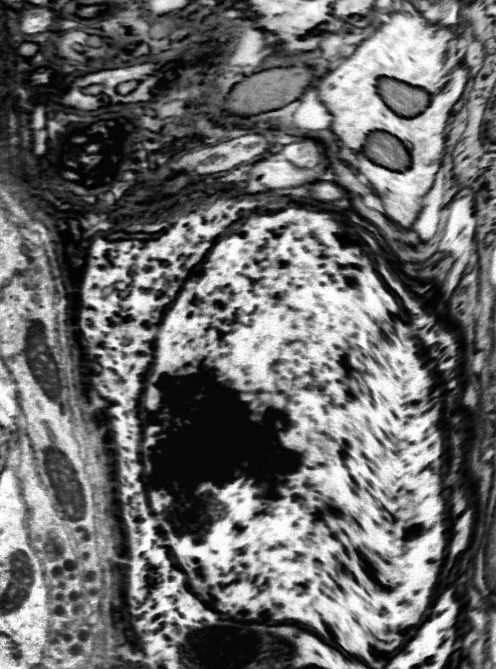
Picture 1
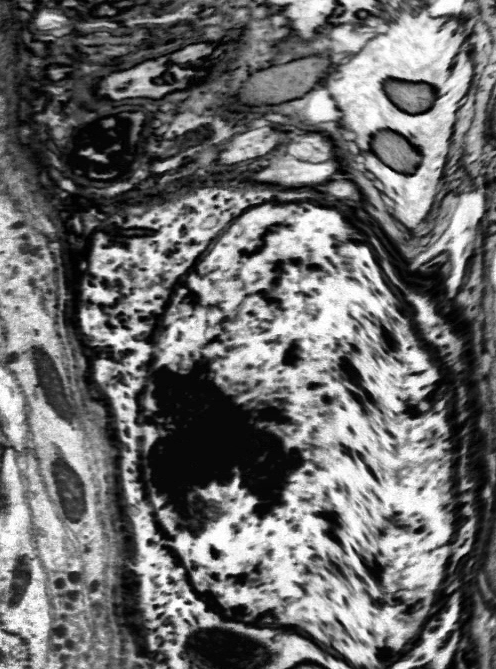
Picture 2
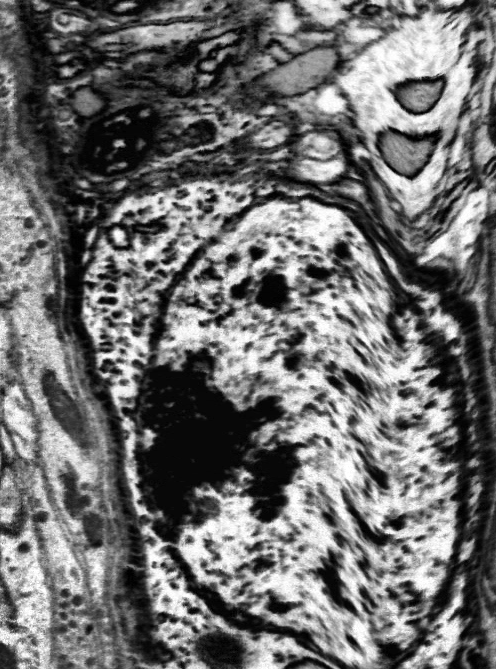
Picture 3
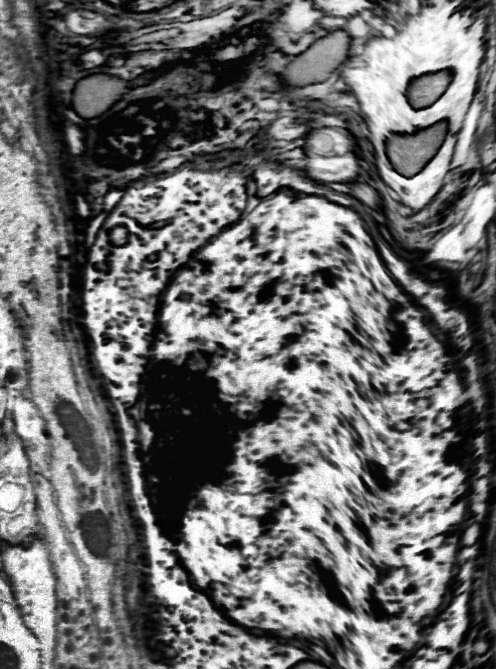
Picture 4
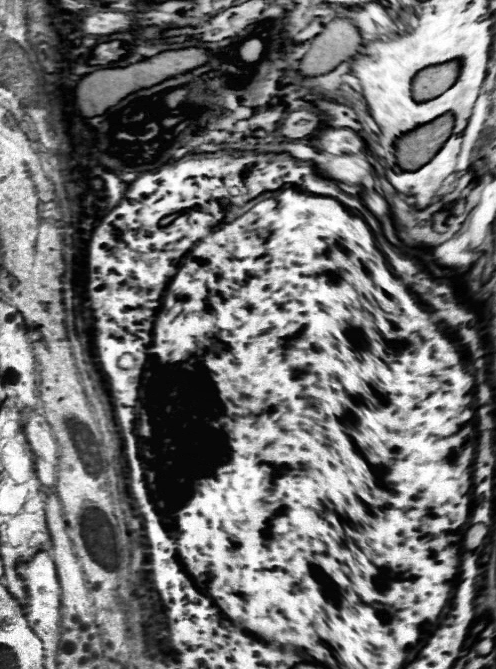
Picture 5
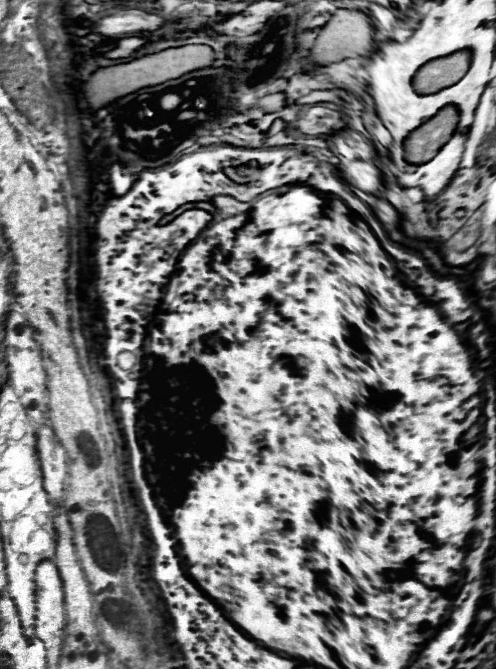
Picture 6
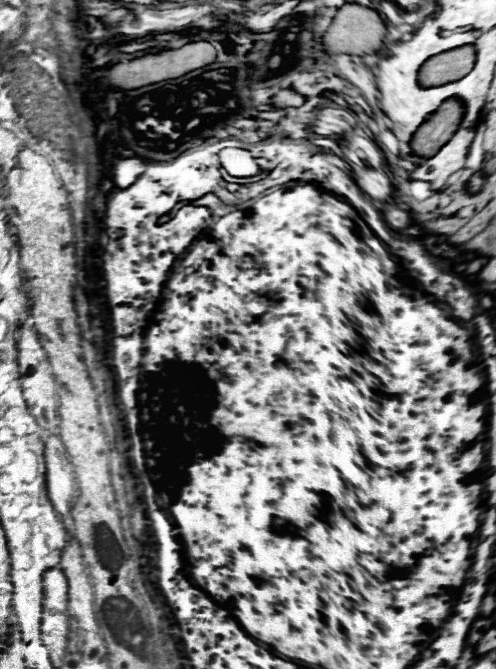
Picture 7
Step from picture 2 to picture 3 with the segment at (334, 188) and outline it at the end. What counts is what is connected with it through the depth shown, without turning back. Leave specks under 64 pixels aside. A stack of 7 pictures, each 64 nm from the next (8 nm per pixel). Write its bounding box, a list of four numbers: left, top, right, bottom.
[336,178,370,204]

